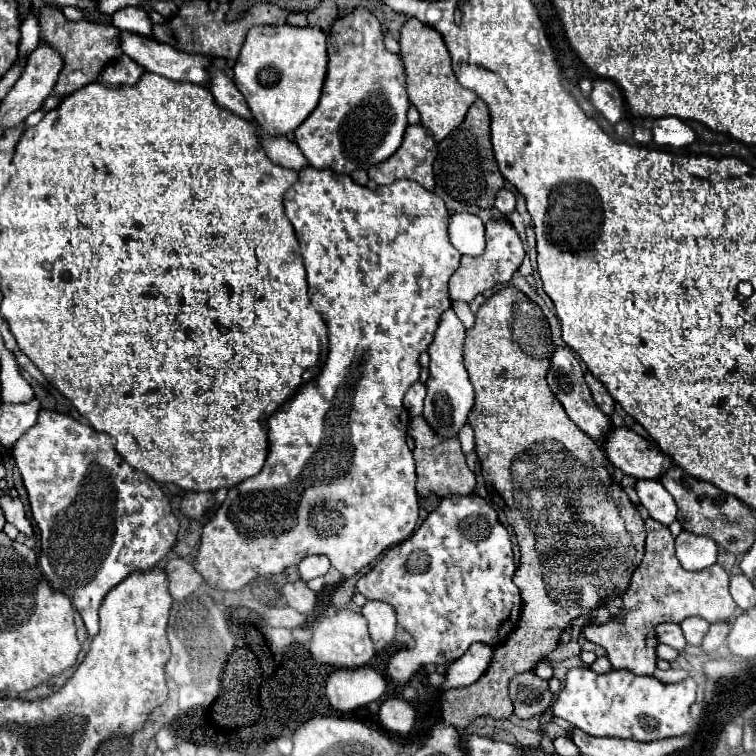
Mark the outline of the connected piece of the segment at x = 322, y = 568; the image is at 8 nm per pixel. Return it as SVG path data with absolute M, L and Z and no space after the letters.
M308 556L298 564L300 578L304 578L306 582L312 580L312 578L324 576L328 572L328 568L330 568L330 562L328 562L326 556Z

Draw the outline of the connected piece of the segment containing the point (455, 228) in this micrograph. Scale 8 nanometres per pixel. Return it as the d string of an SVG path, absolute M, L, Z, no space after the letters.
M454 212L448 222L448 238L464 256L480 256L484 252L484 222L470 212Z

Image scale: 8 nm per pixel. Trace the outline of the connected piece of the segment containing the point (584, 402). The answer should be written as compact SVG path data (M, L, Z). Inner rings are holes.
M558 346L550 358L550 368L548 368L548 374L546 374L546 380L548 380L548 386L550 390L556 394L556 398L562 402L562 406L566 408L566 414L572 418L572 422L576 426L580 426L582 432L586 432L592 440L600 440L604 442L604 434L608 432L608 426L610 426L610 418L600 412L600 408L596 406L590 390L588 390L588 384L584 382L584 372L578 364L578 360L574 358L574 352L566 346Z

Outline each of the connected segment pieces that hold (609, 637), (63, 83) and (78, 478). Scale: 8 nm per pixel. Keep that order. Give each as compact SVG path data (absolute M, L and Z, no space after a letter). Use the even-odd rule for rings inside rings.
M646 520L646 554L636 568L632 582L622 596L624 610L602 626L588 624L582 628L586 640L606 650L612 668L624 668L636 674L652 676L656 670L656 638L654 626L662 622L682 622L688 616L700 616L708 622L728 622L736 612L736 602L728 592L728 572L720 564L712 564L700 572L686 572L674 554L674 536L668 526Z
M56 6L40 8L40 36L44 36L44 40L48 40L64 58L64 70L60 72L60 78L54 86L54 94L68 96L80 90L82 86L96 82L100 70L114 58L122 56L116 32L118 30L112 24L94 24L88 20L70 22Z
M40 410L36 424L14 444L14 462L22 474L32 518L40 528L40 566L52 588L70 596L80 612L88 634L98 634L98 608L104 596L136 570L156 566L174 546L180 522L174 516L168 498L148 474L132 470L114 450L114 440L54 410Z

